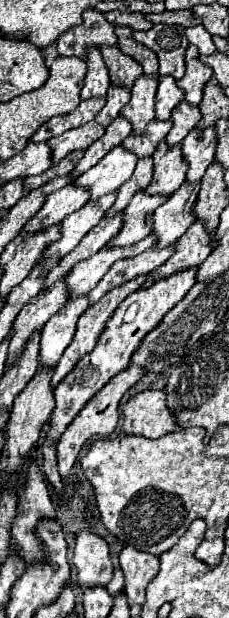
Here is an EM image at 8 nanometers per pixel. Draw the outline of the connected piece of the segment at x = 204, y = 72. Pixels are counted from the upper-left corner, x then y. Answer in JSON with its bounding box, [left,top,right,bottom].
[177,46,213,106]

